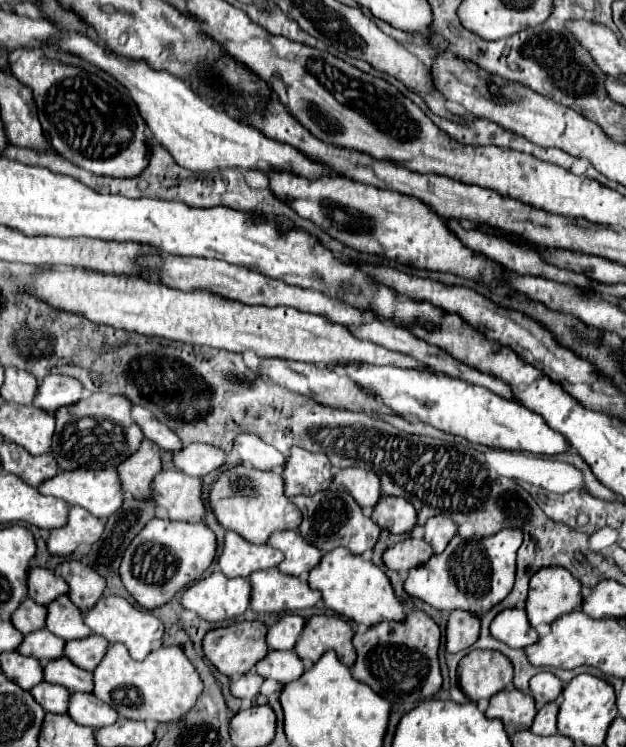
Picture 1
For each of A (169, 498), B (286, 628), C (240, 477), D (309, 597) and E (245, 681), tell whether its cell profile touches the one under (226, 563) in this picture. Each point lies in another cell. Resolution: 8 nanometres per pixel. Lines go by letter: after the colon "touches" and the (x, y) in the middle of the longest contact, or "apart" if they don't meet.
A: apart
B: apart
C: touches (246, 539)
D: touches (263, 570)
E: apart

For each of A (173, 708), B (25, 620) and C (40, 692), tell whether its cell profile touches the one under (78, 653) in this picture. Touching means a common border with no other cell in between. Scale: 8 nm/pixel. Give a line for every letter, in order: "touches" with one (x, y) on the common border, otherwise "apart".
A: touches (102, 658)
B: apart
C: apart

